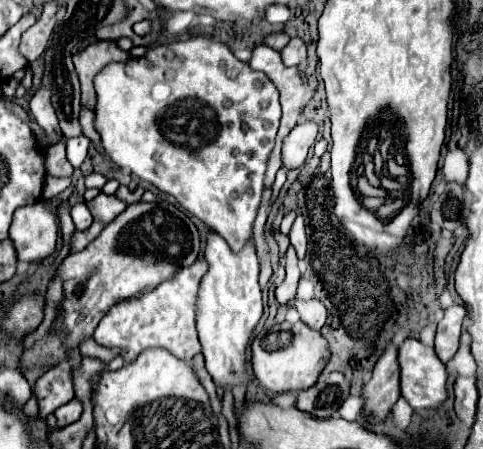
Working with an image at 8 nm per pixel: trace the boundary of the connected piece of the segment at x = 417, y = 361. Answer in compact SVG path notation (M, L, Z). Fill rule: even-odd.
M407 338L401 346L399 346L399 368L401 368L401 396L409 402L409 406L413 410L417 408L437 408L439 404L443 404L443 400L447 398L447 390L445 390L445 382L447 382L447 372L445 372L445 364L435 356L435 350L421 344L415 338Z

